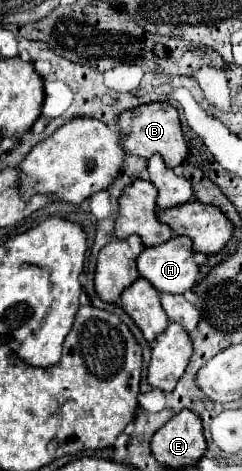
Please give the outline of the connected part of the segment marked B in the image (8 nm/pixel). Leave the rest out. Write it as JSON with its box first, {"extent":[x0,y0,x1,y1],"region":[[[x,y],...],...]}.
{"extent":[120,103,190,169],"region":[[[148,103],[148,105],[140,105],[136,109],[124,111],[120,115],[120,131],[124,133],[122,145],[128,153],[138,155],[138,157],[152,157],[152,155],[162,155],[164,163],[170,169],[176,169],[180,165],[184,165],[186,157],[190,155],[188,143],[184,139],[184,131],[180,127],[180,119],[178,119],[178,111],[176,107],[172,107],[170,103]]]}

